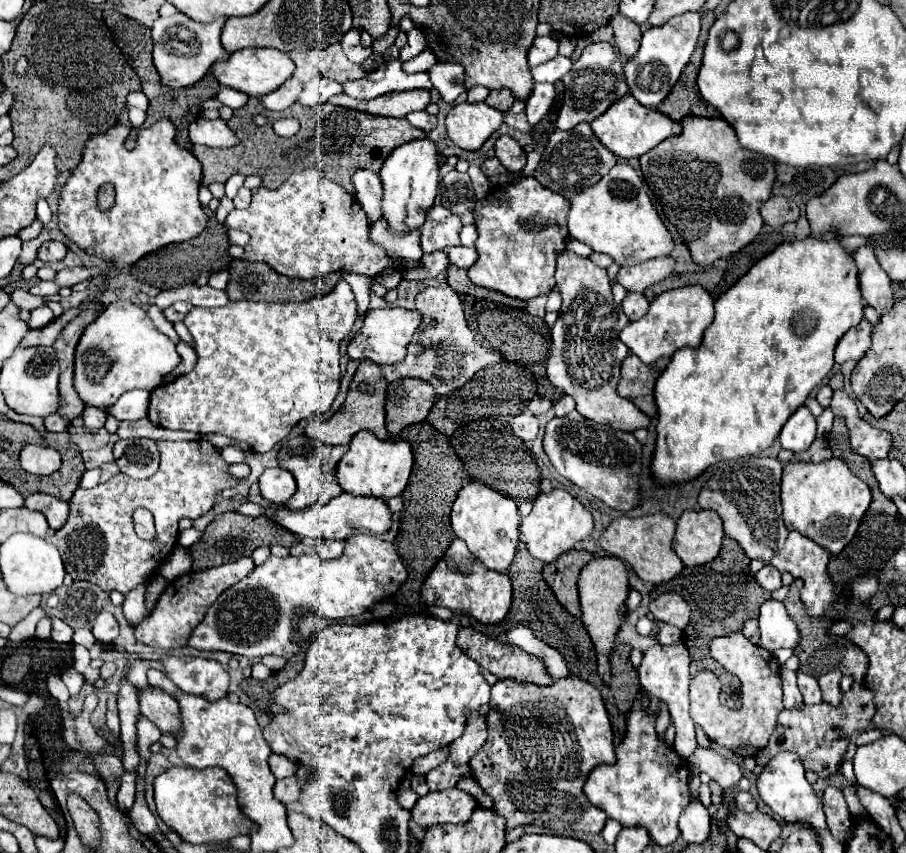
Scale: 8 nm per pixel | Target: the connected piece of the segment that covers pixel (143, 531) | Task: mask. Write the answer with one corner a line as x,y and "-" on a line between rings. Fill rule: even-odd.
136,509
134,511
134,529
136,529
138,537
152,539
154,537
154,519
152,519
152,515
148,515
144,509

